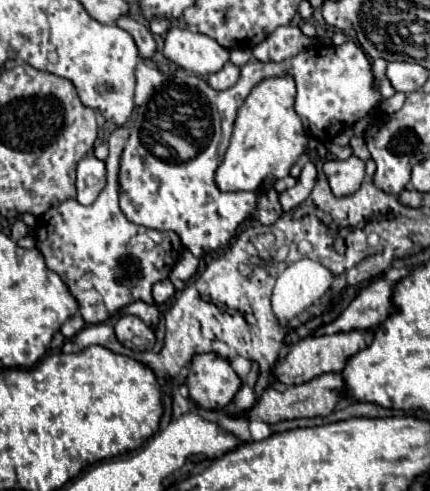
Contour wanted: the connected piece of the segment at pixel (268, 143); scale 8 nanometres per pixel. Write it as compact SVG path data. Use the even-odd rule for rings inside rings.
M291 75L267 77L251 89L243 107L237 111L229 149L215 173L221 191L267 189L273 181L289 175L291 165L297 163L307 145L307 133L293 109L295 93L297 89Z

